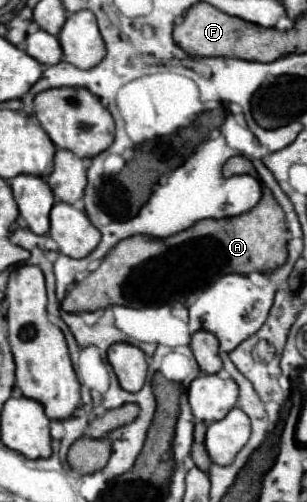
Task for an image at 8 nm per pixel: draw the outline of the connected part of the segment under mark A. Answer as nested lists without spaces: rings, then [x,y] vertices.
[[[263,196],[255,208],[235,218],[203,220],[169,236],[131,236],[121,240],[85,280],[75,284],[61,302],[65,312],[93,312],[107,306],[163,306],[183,302],[191,292],[205,288],[223,274],[271,272],[287,262],[287,224],[273,196]]]

